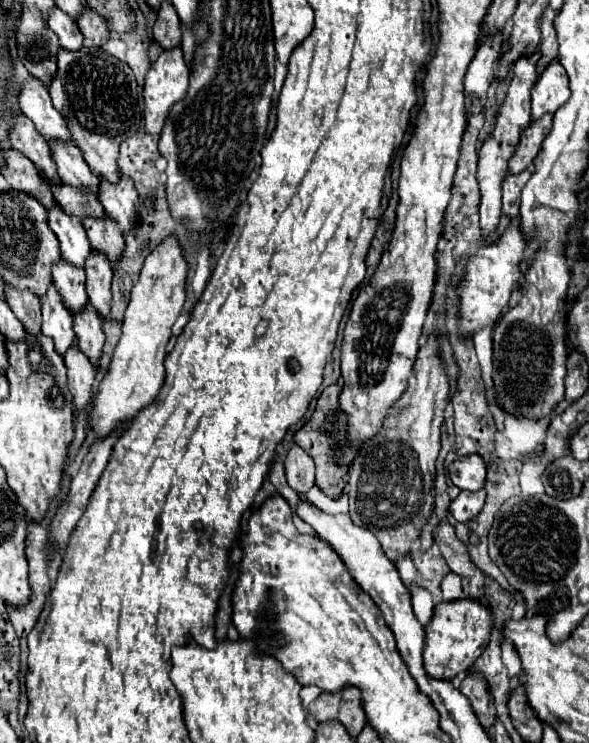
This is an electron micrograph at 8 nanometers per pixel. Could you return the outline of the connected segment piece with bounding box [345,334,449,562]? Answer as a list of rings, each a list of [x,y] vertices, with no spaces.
[[[429,334],[417,354],[405,396],[401,396],[401,400],[397,400],[389,410],[385,428],[377,432],[373,440],[367,440],[355,456],[345,488],[351,520],[371,530],[381,542],[387,558],[393,562],[399,554],[409,554],[411,544],[417,540],[433,512],[435,460],[441,448],[441,424],[447,404],[449,382],[437,356],[435,336]]]

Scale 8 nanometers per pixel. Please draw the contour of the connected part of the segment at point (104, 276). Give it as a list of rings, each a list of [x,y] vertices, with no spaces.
[[[101,252],[89,254],[89,264],[85,264],[87,274],[87,296],[95,310],[105,318],[111,306],[111,264],[101,256]]]

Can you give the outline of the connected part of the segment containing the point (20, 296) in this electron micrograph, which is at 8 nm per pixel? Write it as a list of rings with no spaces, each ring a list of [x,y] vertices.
[[[5,284],[5,300],[11,306],[13,314],[29,332],[33,334],[41,332],[41,306],[39,298],[33,292],[9,288],[9,284]]]

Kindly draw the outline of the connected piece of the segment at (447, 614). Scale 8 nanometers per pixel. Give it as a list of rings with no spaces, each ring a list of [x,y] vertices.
[[[471,598],[437,604],[431,622],[425,626],[423,644],[425,672],[429,676],[435,676],[435,680],[453,680],[457,674],[467,672],[489,644],[491,620],[493,614],[489,606],[483,606]]]

